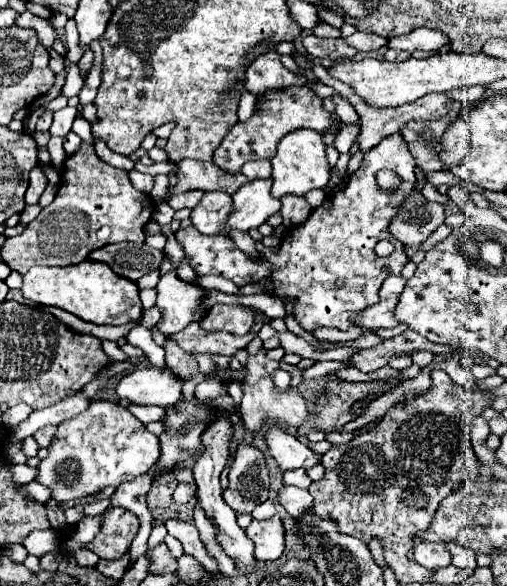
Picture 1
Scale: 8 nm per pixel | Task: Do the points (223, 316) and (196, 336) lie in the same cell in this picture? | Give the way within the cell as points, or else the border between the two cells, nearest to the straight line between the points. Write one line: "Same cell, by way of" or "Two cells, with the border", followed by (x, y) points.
Two cells, with the border (200, 322), (200, 325), (206, 331), (225, 331), (237, 336), (245, 335), (251, 331)

